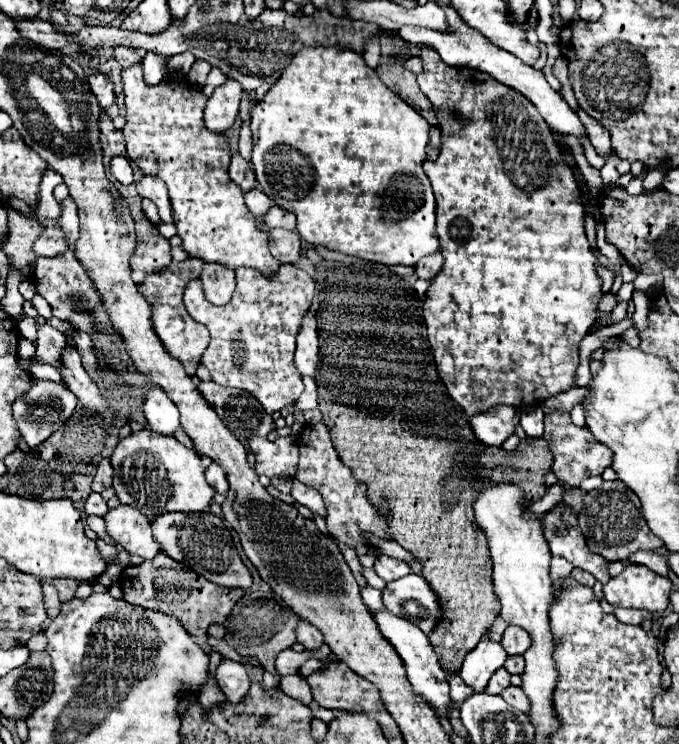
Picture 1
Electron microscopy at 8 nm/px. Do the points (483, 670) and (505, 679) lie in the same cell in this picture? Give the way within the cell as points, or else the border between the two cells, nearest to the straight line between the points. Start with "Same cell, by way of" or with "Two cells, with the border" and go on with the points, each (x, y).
Two cells, with the border (485, 691), (485, 688), (488, 686), (489, 680), (493, 677), (493, 674), (497, 672), (499, 668), (504, 667)

